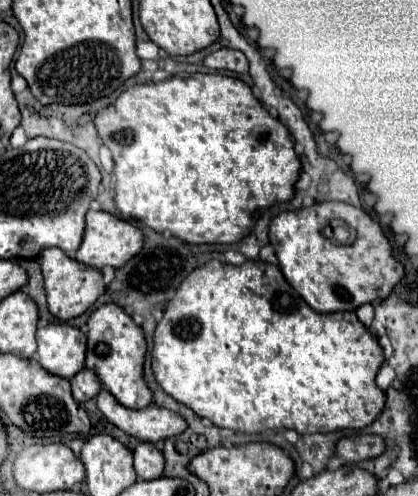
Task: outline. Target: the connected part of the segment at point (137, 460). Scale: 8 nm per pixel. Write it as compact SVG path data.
M140 442L134 448L134 468L142 480L154 480L164 474L164 454L156 444Z

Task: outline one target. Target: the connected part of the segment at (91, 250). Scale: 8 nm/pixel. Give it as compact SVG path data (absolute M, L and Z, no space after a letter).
M90 210L86 214L86 232L84 232L82 246L76 252L76 260L82 264L88 264L88 266L94 266L94 268L102 268L102 266L120 268L140 252L142 244L144 244L144 234L138 226L134 226L110 212Z

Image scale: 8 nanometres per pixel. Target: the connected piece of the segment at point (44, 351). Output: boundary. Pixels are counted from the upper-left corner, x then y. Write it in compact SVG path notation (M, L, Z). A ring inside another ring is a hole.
M48 324L38 328L38 362L56 376L72 378L84 368L86 334L70 324Z

